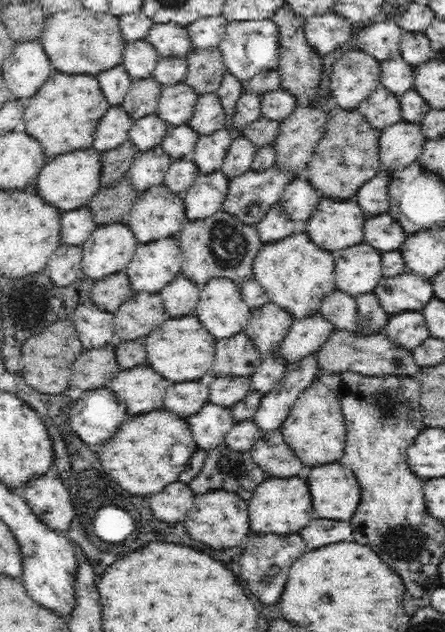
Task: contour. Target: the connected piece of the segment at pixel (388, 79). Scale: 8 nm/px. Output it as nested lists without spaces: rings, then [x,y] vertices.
[[[401,55],[380,61],[381,84],[396,96],[414,88],[413,67]]]

